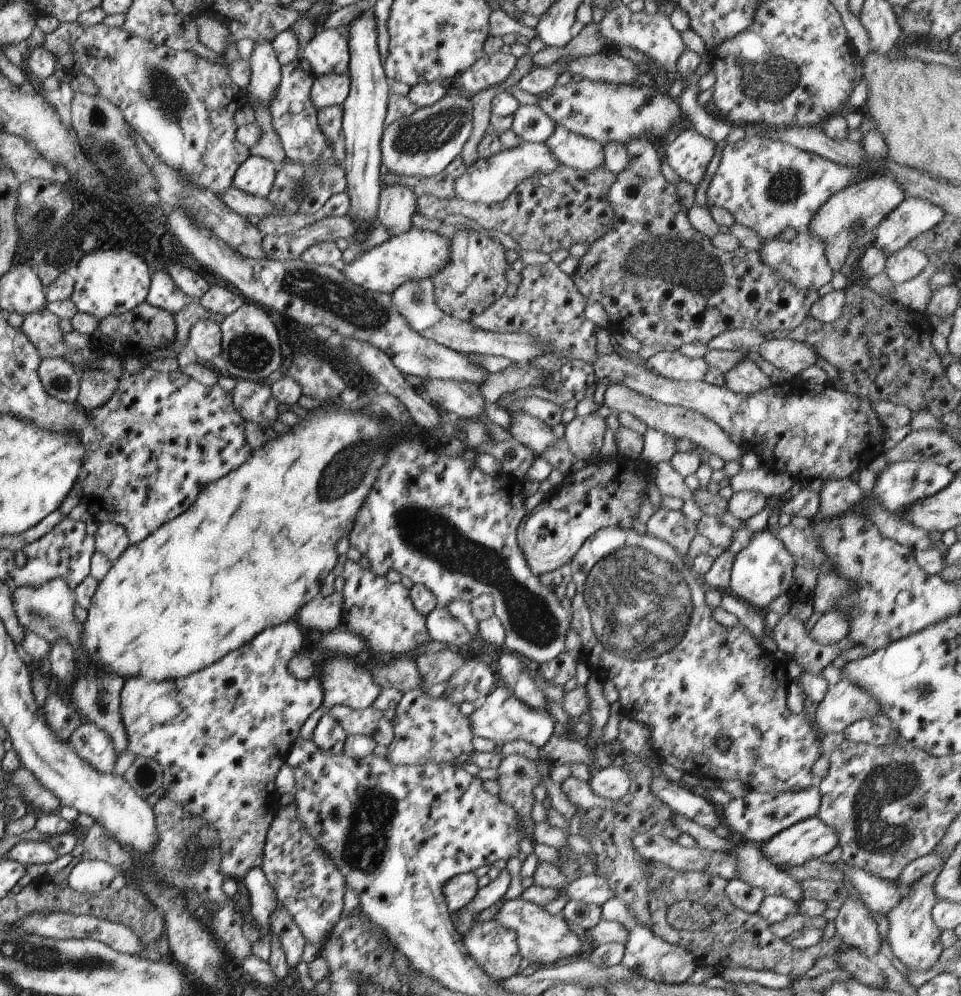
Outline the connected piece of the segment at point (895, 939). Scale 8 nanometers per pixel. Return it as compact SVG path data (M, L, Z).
M929 872L919 878L917 883L904 889L904 898L885 917L888 925L886 937L893 956L912 970L928 969L942 952L941 931L935 927L930 916L930 911L937 902L932 887L938 872Z

